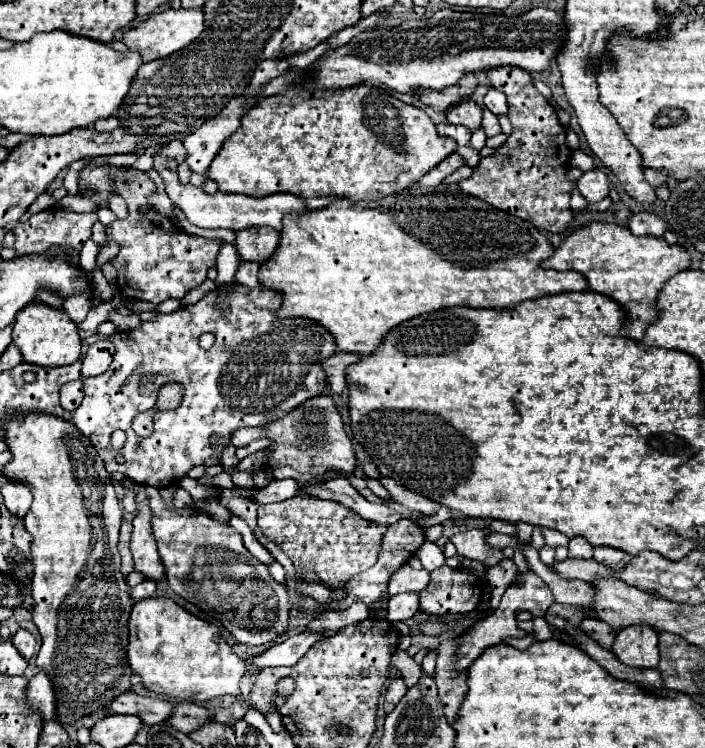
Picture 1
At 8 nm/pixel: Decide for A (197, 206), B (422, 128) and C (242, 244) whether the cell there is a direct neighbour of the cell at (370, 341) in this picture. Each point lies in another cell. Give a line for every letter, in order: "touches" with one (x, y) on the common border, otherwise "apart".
A: touches (290, 214)
B: touches (378, 199)
C: touches (275, 248)

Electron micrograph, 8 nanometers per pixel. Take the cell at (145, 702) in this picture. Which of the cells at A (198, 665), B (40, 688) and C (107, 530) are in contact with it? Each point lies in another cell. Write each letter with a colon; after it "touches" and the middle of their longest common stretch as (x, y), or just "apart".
A: touches (164, 697)
B: apart
C: touches (112, 698)

